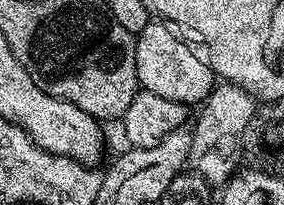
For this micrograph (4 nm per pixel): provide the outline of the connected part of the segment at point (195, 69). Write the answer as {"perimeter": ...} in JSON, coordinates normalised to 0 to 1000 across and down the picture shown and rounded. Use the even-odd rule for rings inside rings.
{"perimeter":[[[525,117],[500,141],[493,195],[472,210],[472,307],[479,371],[500,439],[535,449],[549,468],[577,468],[577,488],[620,488],[644,507],[708,507],[746,454],[761,415],[750,356],[732,351],[732,302],[655,205],[613,205],[599,166],[585,166],[581,122]]]}

